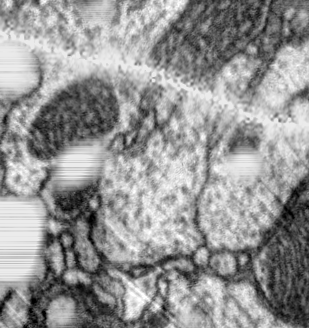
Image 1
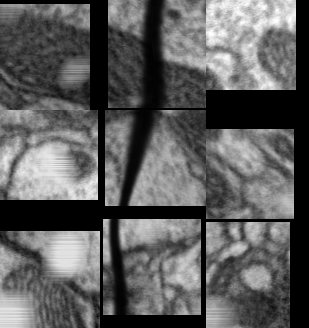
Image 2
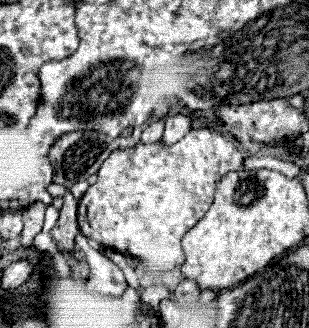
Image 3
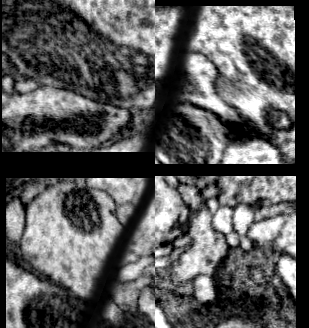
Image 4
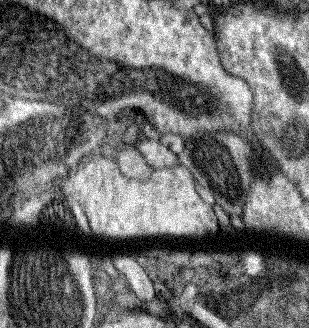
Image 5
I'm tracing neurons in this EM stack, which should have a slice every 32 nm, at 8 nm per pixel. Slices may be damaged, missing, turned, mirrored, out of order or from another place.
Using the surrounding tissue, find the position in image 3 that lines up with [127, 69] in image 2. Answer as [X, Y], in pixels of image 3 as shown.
[210, 76]

